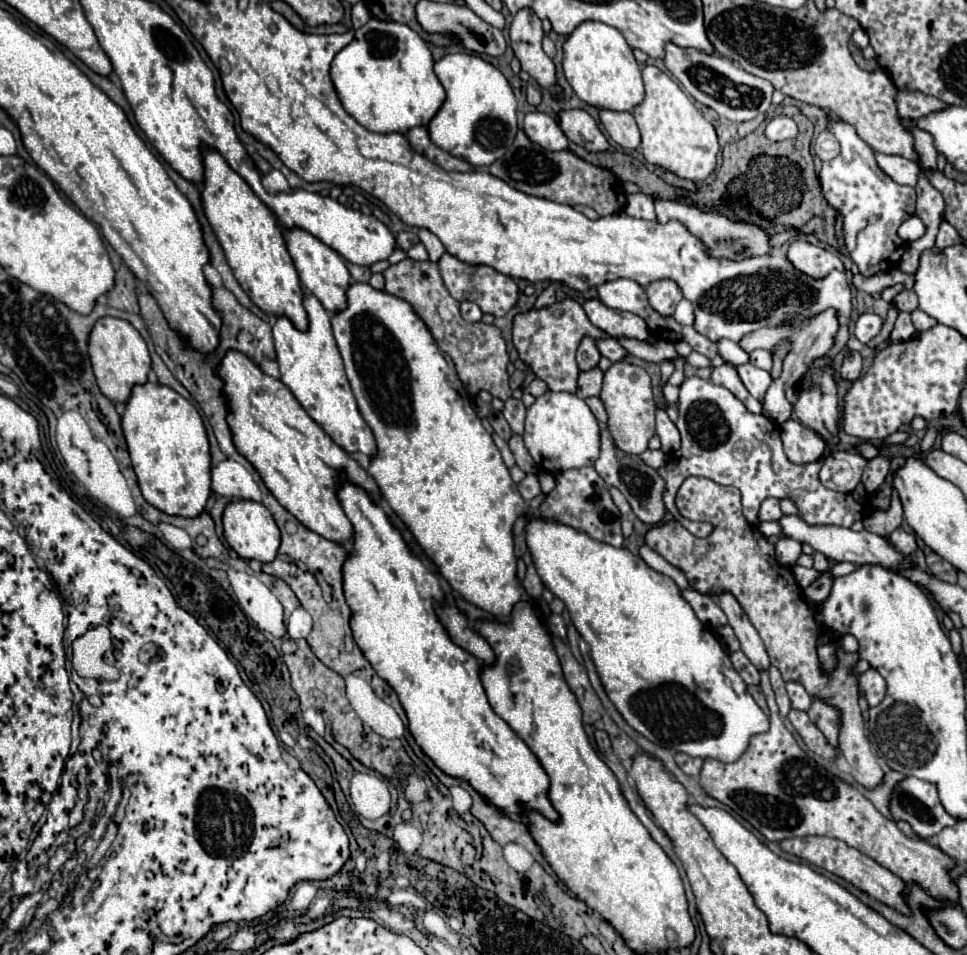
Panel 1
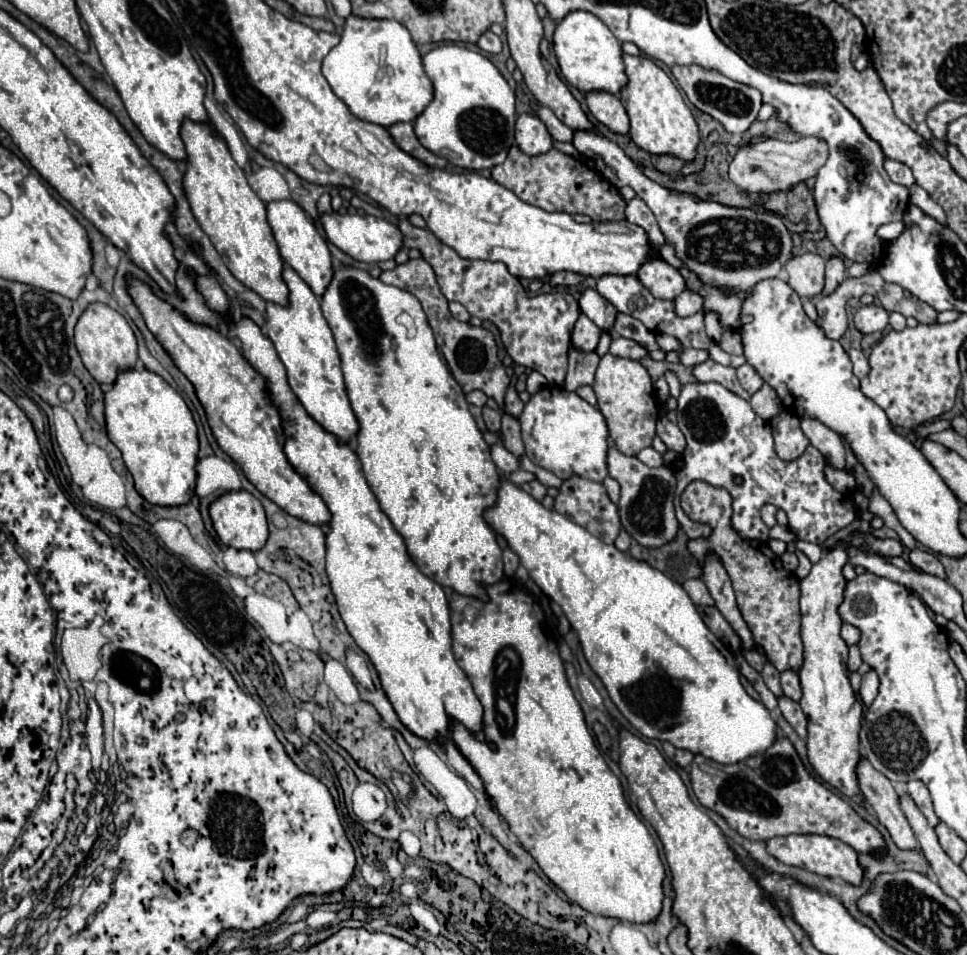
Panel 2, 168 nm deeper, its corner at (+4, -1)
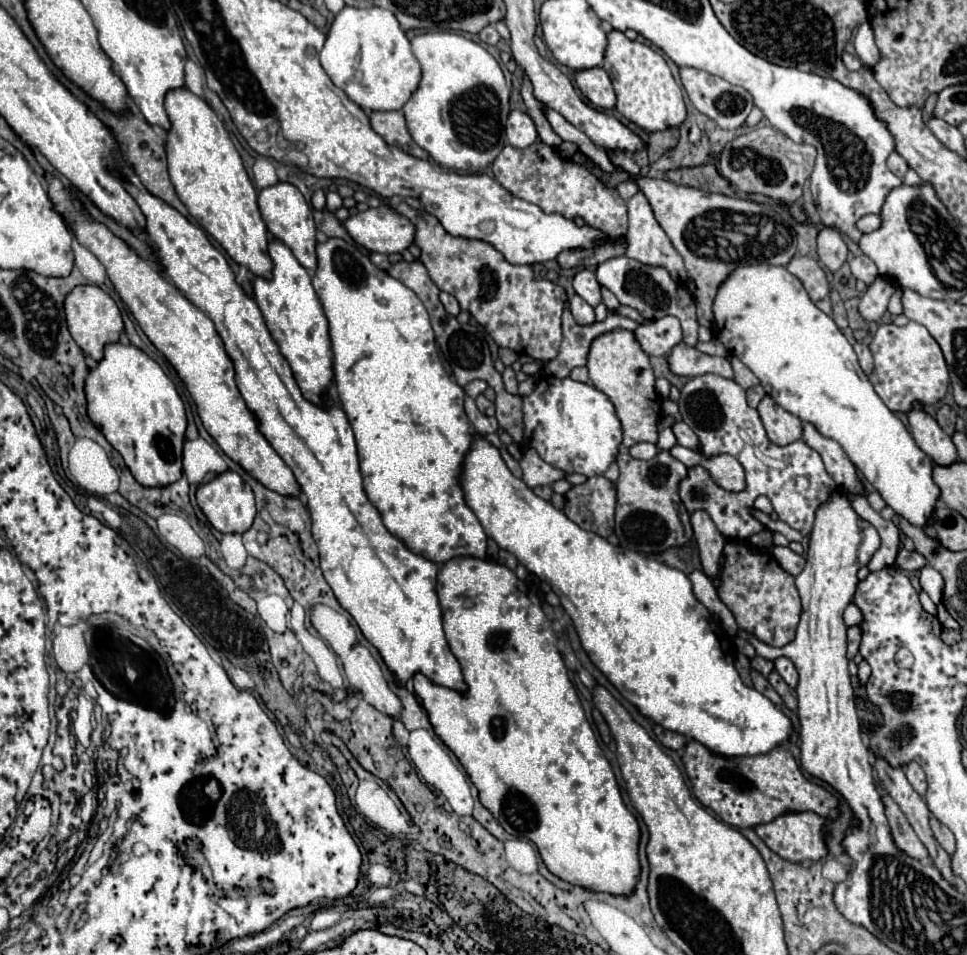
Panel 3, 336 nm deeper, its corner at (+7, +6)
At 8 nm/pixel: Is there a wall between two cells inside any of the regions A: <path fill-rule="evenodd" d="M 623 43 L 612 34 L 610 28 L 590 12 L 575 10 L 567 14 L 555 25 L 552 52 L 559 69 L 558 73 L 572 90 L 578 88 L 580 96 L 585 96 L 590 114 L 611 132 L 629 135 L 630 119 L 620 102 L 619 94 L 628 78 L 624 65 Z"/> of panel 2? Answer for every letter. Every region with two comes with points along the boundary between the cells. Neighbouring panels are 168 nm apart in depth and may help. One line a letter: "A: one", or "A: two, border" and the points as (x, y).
A: two, border (584, 95), (588, 91), (607, 91), (618, 95)

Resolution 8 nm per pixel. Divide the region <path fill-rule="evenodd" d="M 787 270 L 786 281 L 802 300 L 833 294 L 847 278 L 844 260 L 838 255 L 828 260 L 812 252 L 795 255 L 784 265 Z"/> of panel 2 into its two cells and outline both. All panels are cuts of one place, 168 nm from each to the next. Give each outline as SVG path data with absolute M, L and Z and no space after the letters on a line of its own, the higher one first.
M806 252L795 255L784 265L784 272L788 270L790 276L786 281L802 300L814 300L822 296L826 264L827 260L820 254Z
M831 256L827 260L825 268L825 285L822 291L822 296L833 294L838 285L844 282L847 278L847 268L844 265L844 260L840 256Z

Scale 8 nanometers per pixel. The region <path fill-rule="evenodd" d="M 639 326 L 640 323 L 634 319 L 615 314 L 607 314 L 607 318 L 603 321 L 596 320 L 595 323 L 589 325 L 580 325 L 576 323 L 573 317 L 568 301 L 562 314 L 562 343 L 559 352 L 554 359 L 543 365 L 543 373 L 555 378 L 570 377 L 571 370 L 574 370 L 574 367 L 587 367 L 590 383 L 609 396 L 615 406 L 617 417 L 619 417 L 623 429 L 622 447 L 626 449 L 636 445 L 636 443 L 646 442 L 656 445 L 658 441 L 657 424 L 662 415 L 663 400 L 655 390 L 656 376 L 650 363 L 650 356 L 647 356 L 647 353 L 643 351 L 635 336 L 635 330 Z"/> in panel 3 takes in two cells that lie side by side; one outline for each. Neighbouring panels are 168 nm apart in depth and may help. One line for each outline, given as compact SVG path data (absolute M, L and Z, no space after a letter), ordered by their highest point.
M566 302L562 314L562 343L554 359L543 365L543 373L555 378L570 377L574 367L586 366L587 354L592 341L608 331L627 329L633 331L640 323L634 319L615 314L607 314L603 321L596 320L589 325L576 323L570 310L570 302Z
M618 328L599 335L591 343L586 367L590 383L609 396L615 406L623 429L622 447L628 449L636 443L644 442L656 445L657 424L662 415L663 400L655 390L656 376L650 363L650 356L643 351L635 332Z

